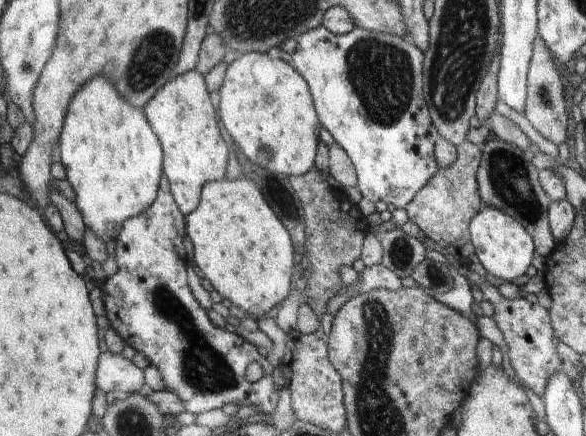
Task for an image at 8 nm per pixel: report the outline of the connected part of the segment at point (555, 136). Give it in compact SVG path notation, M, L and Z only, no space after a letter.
M537 35L534 40L532 57L528 68L527 100L524 116L529 120L531 126L544 136L547 140L557 146L565 142L567 138L567 108L565 107L565 97L563 88L563 72L556 58L551 58L547 52L546 44L543 39Z

